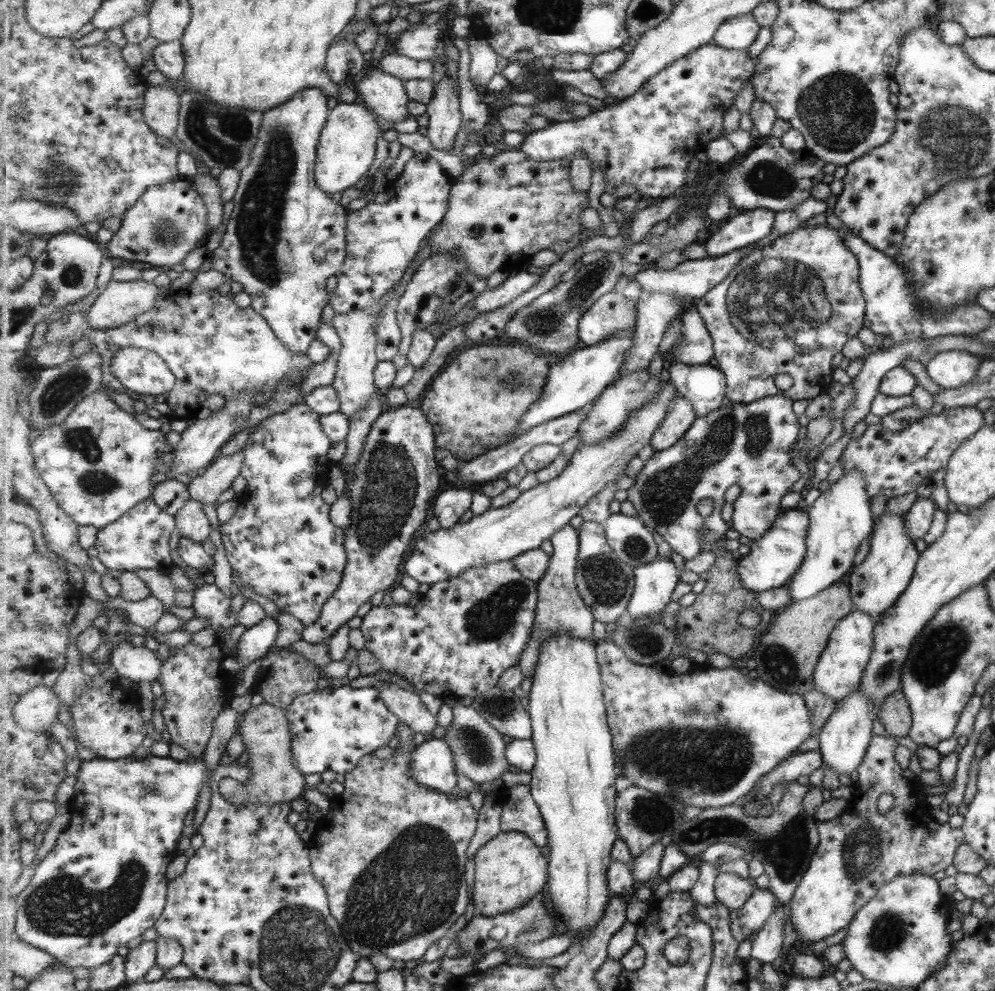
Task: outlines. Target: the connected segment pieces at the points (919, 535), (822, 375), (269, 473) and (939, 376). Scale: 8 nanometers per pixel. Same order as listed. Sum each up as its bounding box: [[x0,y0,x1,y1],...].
[[903,498,938,542],[698,223,864,403],[219,402,348,627],[924,350,979,389]]

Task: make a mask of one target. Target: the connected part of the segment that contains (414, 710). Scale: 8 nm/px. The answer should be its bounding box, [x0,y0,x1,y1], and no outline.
[375,681,437,735]

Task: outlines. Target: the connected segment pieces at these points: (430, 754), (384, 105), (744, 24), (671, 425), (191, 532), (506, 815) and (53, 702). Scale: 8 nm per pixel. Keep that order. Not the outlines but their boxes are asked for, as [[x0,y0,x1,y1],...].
[[412,738,457,794],[357,67,412,124],[714,13,761,50],[651,394,698,452],[175,498,212,544],[502,785,548,848],[14,686,62,732]]

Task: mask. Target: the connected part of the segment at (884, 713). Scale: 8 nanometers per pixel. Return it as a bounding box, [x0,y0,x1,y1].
[877,690,912,737]

